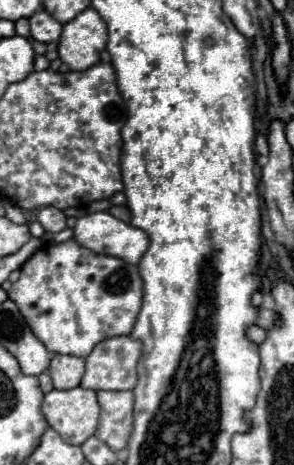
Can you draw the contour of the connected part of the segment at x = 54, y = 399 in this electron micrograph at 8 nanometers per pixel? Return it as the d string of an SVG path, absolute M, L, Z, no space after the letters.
M74 387L68 391L52 389L44 395L42 413L48 425L70 445L82 445L94 435L98 425L96 391Z

